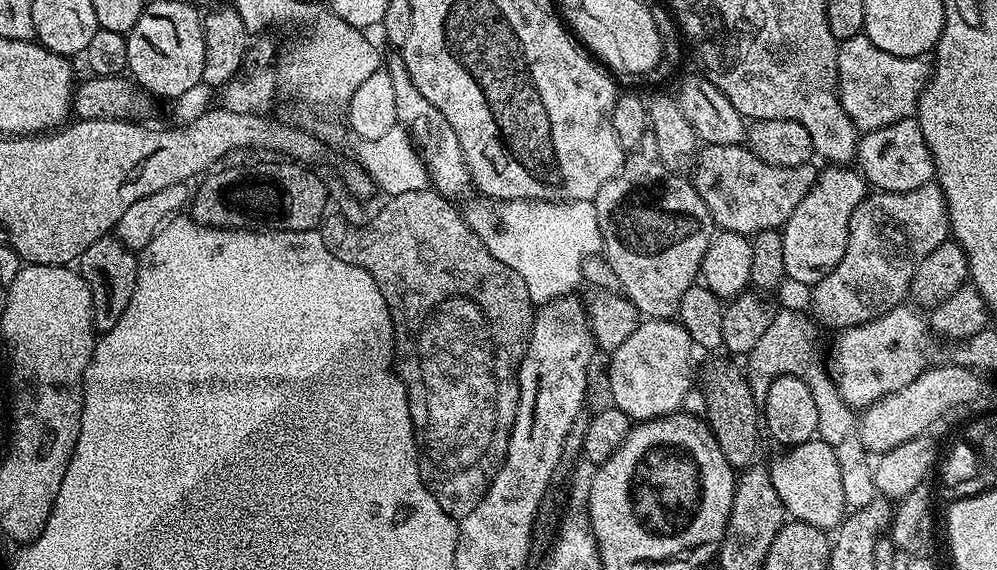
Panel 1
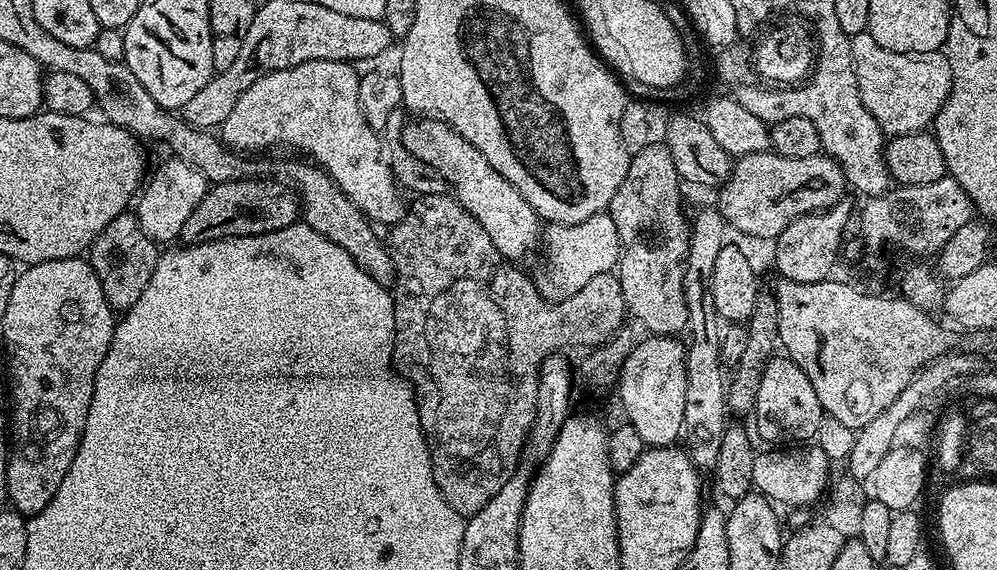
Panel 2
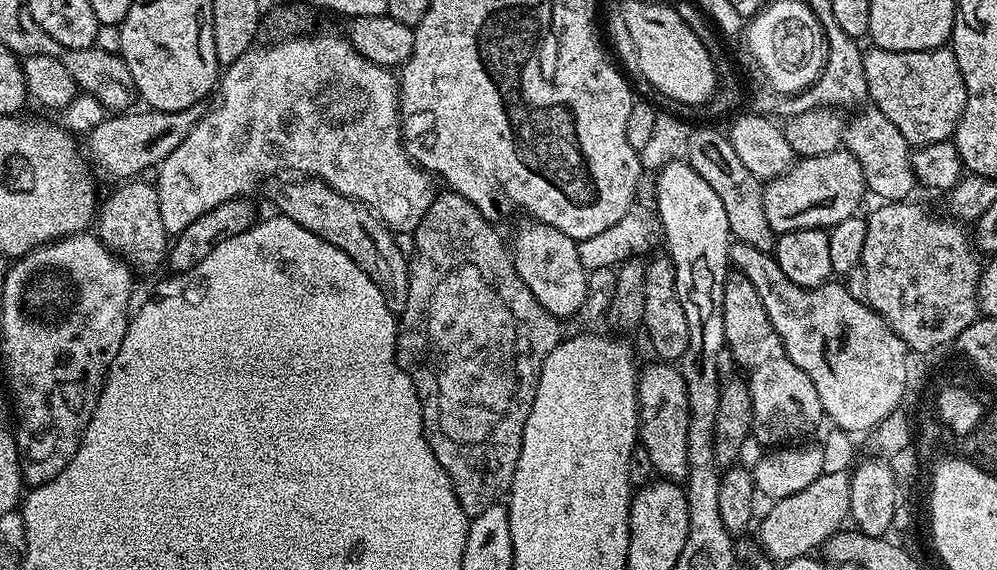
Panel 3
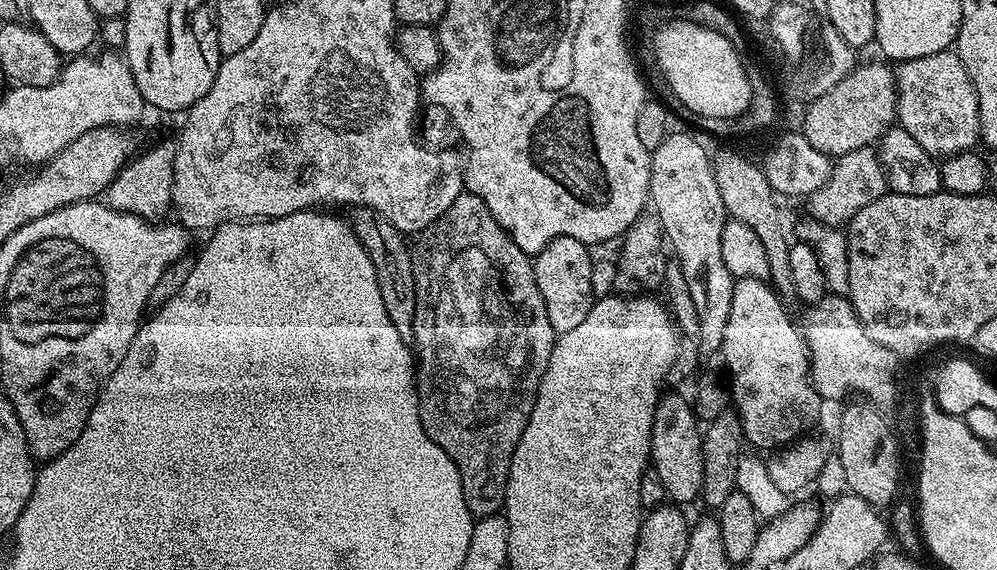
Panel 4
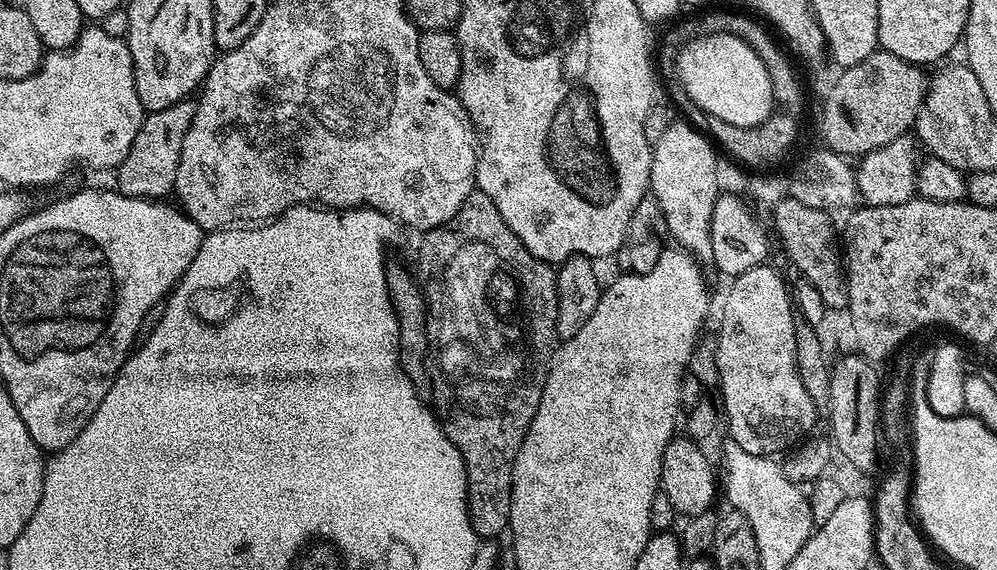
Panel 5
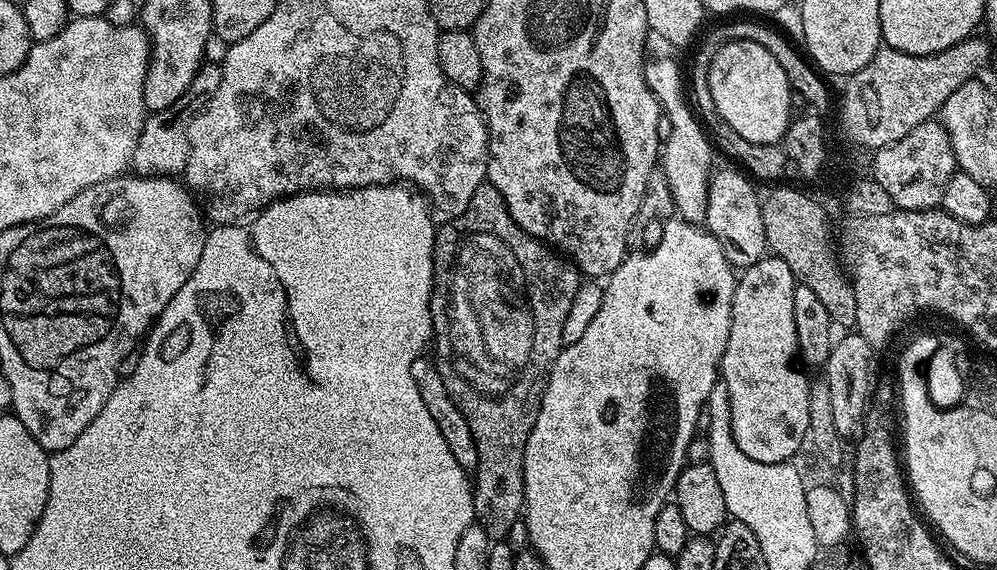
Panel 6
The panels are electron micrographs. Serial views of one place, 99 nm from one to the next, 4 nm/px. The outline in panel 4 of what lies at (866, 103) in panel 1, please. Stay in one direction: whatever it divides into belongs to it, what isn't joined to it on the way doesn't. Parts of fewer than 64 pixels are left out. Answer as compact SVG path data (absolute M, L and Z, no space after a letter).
M955 50L926 54L926 58L902 60L895 65L896 74L896 118L899 127L907 130L910 138L922 146L933 158L953 156L977 147L980 140L980 115L978 114L978 94L962 58Z

